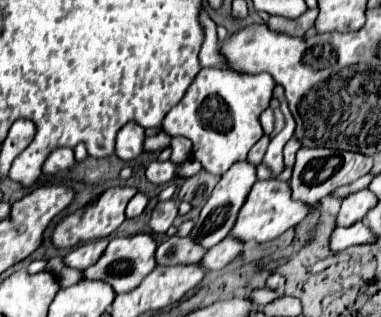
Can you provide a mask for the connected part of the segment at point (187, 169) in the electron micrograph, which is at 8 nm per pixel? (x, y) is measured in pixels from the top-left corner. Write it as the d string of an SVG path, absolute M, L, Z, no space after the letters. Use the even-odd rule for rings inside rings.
M188 159L188 161L184 161L184 165L178 165L176 167L176 177L186 179L186 177L192 177L194 173L198 173L200 169L202 169L200 163L196 163L194 159Z

